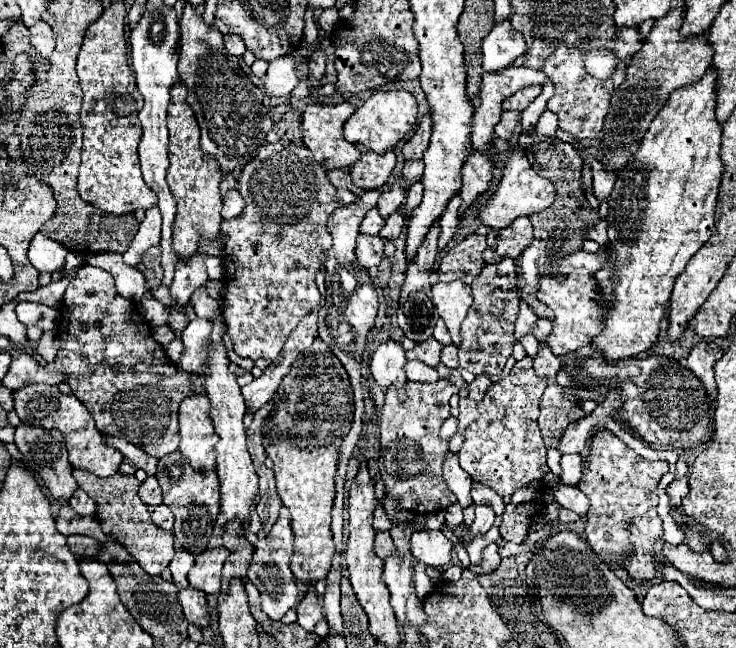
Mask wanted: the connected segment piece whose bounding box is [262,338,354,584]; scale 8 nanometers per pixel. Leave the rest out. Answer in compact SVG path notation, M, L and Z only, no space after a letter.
M316 338L314 344L306 348L306 352L300 352L292 362L290 372L276 390L276 400L270 402L274 404L274 410L262 426L262 446L272 460L278 496L290 512L290 526L294 532L290 570L300 582L308 584L326 578L334 556L330 532L330 512L336 494L334 474L338 448L352 426L352 386L340 360L320 338Z

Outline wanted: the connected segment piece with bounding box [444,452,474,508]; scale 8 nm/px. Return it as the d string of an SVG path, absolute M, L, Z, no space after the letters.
M448 454L448 458L444 460L444 480L448 484L448 488L456 494L458 504L462 508L468 508L474 504L472 496L470 496L470 486L472 486L472 478L460 468L458 464L458 456L456 454Z

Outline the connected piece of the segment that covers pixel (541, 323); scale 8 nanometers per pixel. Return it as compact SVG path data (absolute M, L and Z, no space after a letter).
M540 318L538 322L536 322L536 326L534 326L534 336L536 336L536 340L538 342L546 342L546 338L548 338L548 334L552 332L552 322L550 320L546 320L546 318Z

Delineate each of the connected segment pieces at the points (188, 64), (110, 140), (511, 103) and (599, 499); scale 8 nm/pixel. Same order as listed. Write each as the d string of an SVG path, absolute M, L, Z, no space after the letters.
M184 6L180 18L180 60L178 76L188 88L188 104L192 106L198 126L202 150L214 154L220 162L222 174L238 176L266 142L266 134L274 122L268 116L270 98L262 88L254 86L252 80L240 68L238 58L230 56L224 48L224 36L216 26L210 26L202 18L202 6Z
M112 2L102 12L102 16L88 26L76 66L84 92L80 112L84 146L78 176L78 192L82 200L114 216L136 210L148 210L158 202L140 174L138 144L142 138L142 126L138 120L138 112L142 110L144 98L138 92L134 84L134 74L128 66L124 16L124 4Z
M528 86L524 90L518 90L514 96L510 96L510 100L506 100L502 104L502 110L518 110L522 112L536 96L540 96L542 86Z
M600 430L592 436L588 456L584 458L580 492L590 498L588 522L584 528L590 548L612 568L624 568L630 578L648 582L658 578L654 542L662 540L662 520L656 514L658 484L668 472L666 462L648 462L628 448L618 436Z

